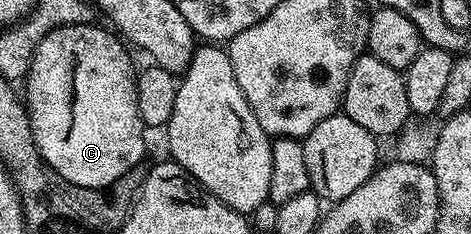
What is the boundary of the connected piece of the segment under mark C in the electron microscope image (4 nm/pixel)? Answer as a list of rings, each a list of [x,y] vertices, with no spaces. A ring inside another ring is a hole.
[[[100,24],[59,26],[57,30],[50,32],[40,41],[26,75],[26,83],[28,82],[28,98],[26,94],[28,119],[32,125],[38,152],[44,157],[44,165],[48,167],[49,171],[62,176],[70,184],[98,190],[112,188],[126,172],[130,172],[131,169],[139,167],[144,162],[142,160],[144,158],[144,133],[146,133],[146,127],[138,110],[138,92],[136,91],[138,79],[136,79],[136,66],[132,63],[131,56],[128,55],[127,48],[129,49],[129,47],[111,29],[108,30],[103,30]]]

